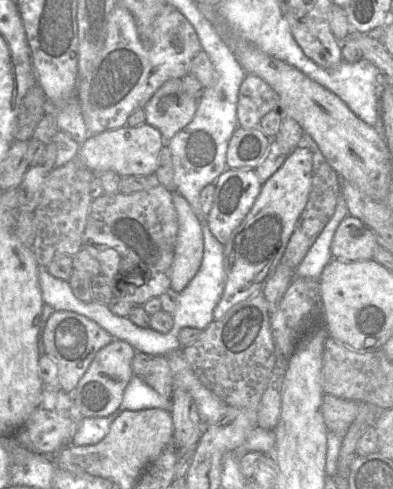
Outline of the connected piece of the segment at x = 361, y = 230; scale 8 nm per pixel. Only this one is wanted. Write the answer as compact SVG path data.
M348 215L336 228L330 250L334 259L369 260L373 259L377 245L374 232L358 218Z

